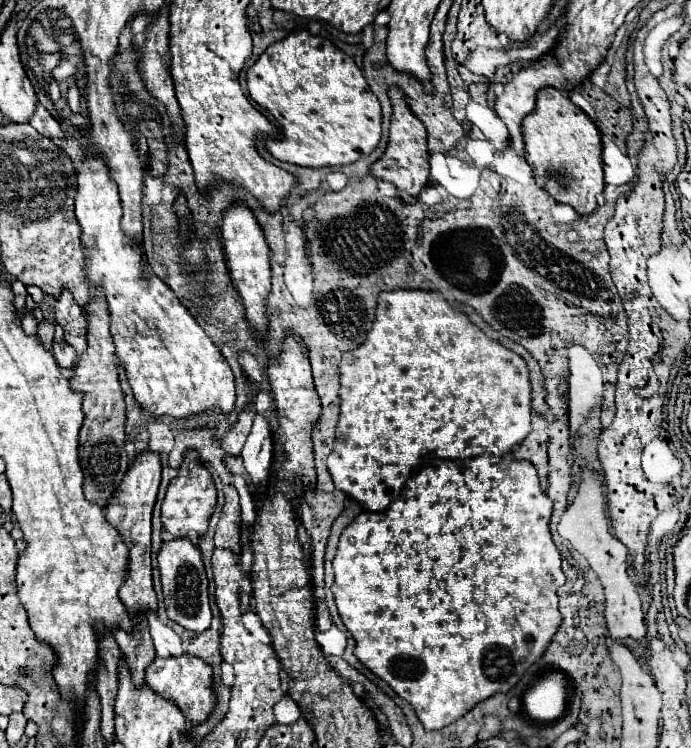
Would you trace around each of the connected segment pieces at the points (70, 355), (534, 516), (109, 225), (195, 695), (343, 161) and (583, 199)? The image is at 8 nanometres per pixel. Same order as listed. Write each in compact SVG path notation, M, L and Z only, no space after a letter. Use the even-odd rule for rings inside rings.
M55 327L55 339L53 339L53 347L51 347L51 353L57 361L59 367L65 367L65 369L71 369L75 359L77 359L77 353L71 345L67 345L67 341L63 339L63 333L59 331L59 327Z
M489 453L469 457L469 459L439 459L429 467L415 469L401 491L401 497L393 501L385 511L371 513L363 511L357 515L341 533L337 555L333 559L335 583L339 585L335 593L337 609L343 625L357 641L355 657L377 677L391 685L391 689L405 699L417 713L419 721L427 731L443 729L449 723L455 723L463 717L471 707L479 701L491 697L493 693L507 693L517 685L521 675L527 671L531 663L535 663L547 649L553 633L561 623L561 615L557 609L557 589L565 583L565 575L561 569L561 555L549 533L553 501L541 491L539 477L535 467L529 461L509 459L509 457L493 457Z
M91 157L77 167L77 197L75 197L75 215L81 225L81 245L85 255L85 283L89 289L91 301L97 299L97 287L103 289L105 301L111 317L111 337L115 343L115 355L127 371L127 379L131 383L135 401L141 409L151 417L169 415L171 419L187 419L197 413L205 413L209 409L229 415L235 405L235 383L231 367L219 349L211 343L211 339L203 333L199 323L191 317L191 313L181 305L177 295L153 275L151 265L145 259L145 251L141 245L129 243L123 237L119 227L121 221L121 201L117 193L115 181L109 179L109 169L101 157Z
M189 655L167 657L167 659L157 657L153 665L149 665L149 669L145 671L145 685L159 697L177 703L185 719L189 719L189 729L203 723L215 705L215 697L211 691L211 669L209 665L205 665L205 661L197 657Z
M295 31L273 43L247 69L246 89L281 127L283 139L267 141L279 161L301 167L341 167L367 157L381 139L381 105L355 61L331 41Z
M543 87L535 99L535 111L523 119L525 159L533 169L535 183L547 191L557 203L571 205L577 213L589 215L597 205L597 195L603 191L603 163L601 163L601 133L591 123L587 113L579 109L565 93L555 87Z

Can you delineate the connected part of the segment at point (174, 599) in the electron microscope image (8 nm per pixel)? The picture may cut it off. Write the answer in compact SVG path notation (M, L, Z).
M189 539L165 541L157 561L161 569L161 583L163 583L165 607L169 619L189 631L197 631L197 633L205 631L211 625L211 609L209 609L209 595L207 595L207 575L205 575L199 547L195 547Z

